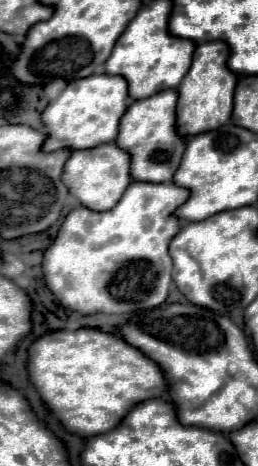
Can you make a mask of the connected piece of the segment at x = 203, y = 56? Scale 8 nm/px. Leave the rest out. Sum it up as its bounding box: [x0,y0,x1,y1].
[177,41,239,137]

